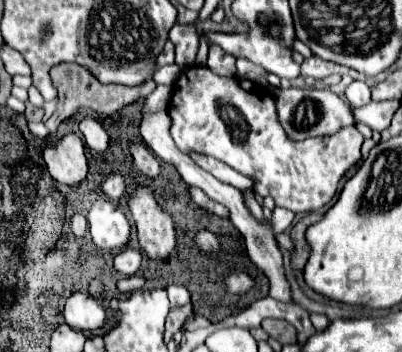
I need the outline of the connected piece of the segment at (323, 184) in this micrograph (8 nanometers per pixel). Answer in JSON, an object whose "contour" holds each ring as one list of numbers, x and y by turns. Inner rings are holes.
{"contour":[[191,66,181,72,175,82,175,92,167,114,171,118,171,138,183,154,197,152,229,164,233,170,255,178,257,194,271,196,277,206,289,208,297,214,313,212,329,204,331,198,337,194,337,186,343,174,361,160,359,150,363,144,363,136,355,126,345,126,329,136,293,142,285,136,275,118,275,100,271,98,269,90,237,76,217,76,207,66]]}

